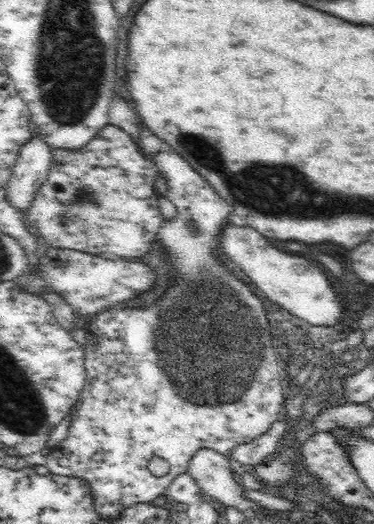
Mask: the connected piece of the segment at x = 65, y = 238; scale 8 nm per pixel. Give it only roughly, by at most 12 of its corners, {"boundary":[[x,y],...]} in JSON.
{"boundary":[[122,128],[51,149],[25,221],[50,246],[142,258],[157,166]]}

